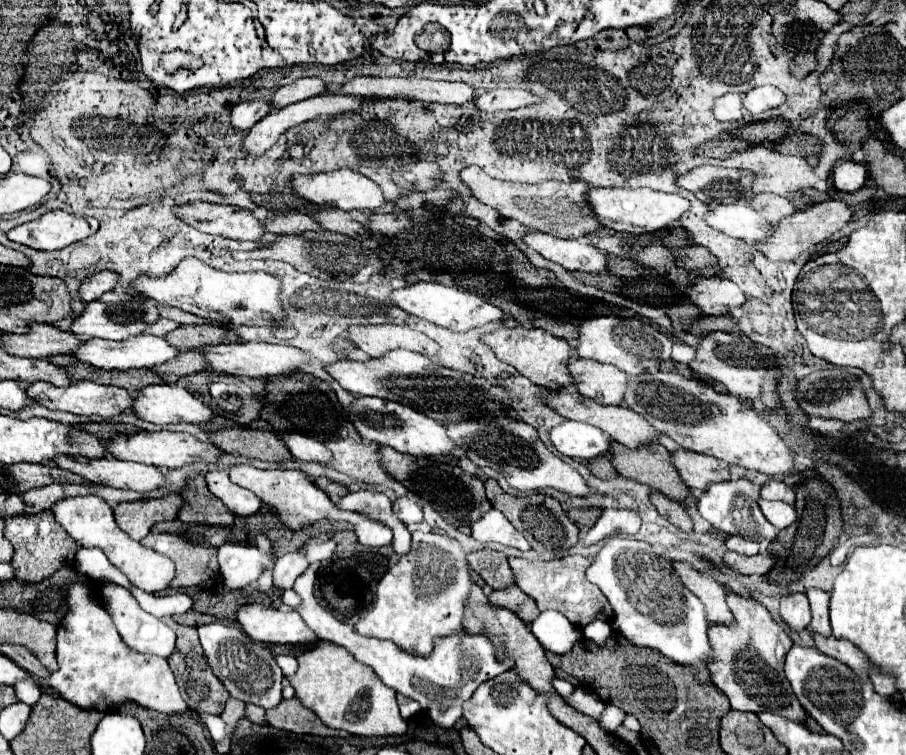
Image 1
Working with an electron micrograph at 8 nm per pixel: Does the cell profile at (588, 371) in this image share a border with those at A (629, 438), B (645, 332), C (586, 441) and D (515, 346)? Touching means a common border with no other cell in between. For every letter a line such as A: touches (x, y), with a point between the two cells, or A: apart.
A: touches (599, 402)
B: touches (602, 362)
C: apart
D: touches (568, 369)

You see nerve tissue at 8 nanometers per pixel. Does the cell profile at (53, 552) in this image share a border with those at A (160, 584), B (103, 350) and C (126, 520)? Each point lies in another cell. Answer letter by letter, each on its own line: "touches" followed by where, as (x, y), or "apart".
A: touches (63, 528)
B: apart
C: apart

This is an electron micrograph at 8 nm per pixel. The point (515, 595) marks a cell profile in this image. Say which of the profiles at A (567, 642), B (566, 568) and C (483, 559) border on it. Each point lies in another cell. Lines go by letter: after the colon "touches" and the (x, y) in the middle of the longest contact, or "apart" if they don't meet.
A: touches (535, 618)
B: touches (528, 595)
C: touches (504, 587)

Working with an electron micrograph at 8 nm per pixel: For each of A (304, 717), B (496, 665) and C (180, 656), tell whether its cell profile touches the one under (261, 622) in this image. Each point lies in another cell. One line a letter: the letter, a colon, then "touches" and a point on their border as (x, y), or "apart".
A: apart
B: touches (306, 624)
C: apart

